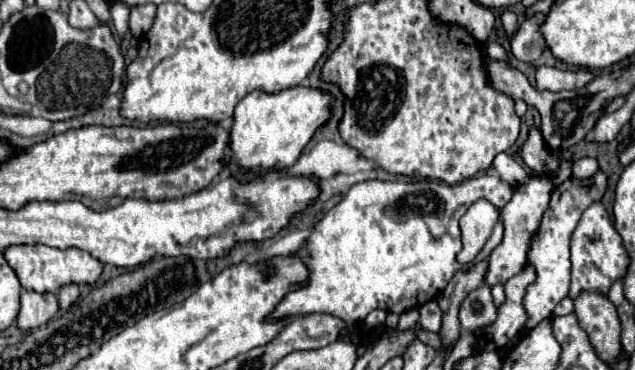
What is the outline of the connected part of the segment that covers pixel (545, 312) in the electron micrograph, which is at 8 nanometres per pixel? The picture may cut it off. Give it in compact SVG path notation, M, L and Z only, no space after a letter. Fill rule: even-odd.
M597 171L587 181L579 181L579 179L573 181L571 179L571 181L561 183L553 189L549 209L545 211L545 215L539 223L539 229L531 235L531 243L529 243L529 251L527 251L527 263L535 269L537 279L527 287L527 291L523 295L523 307L525 307L527 317L529 317L525 323L525 329L533 329L537 323L541 323L541 319L549 319L553 315L553 309L557 307L557 303L567 297L569 271L571 271L571 263L569 263L571 233L577 227L581 213L591 203L601 201L605 189L607 189L607 175L603 171Z

